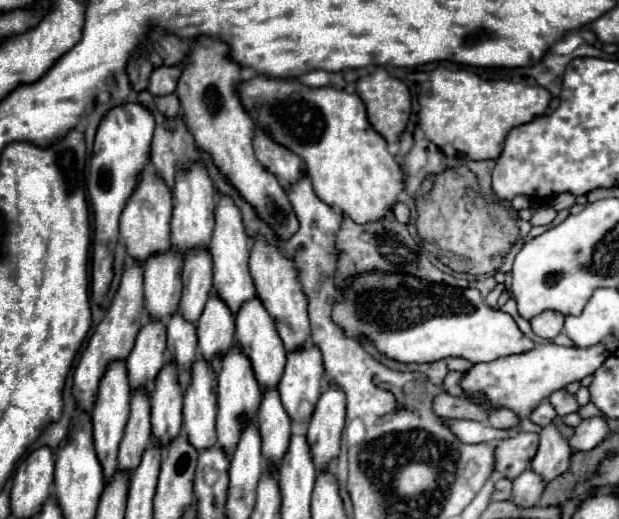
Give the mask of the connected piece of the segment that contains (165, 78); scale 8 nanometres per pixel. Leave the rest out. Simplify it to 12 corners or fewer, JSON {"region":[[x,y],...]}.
{"region":[[159,66],[149,76],[149,92],[175,92],[179,66]]}

